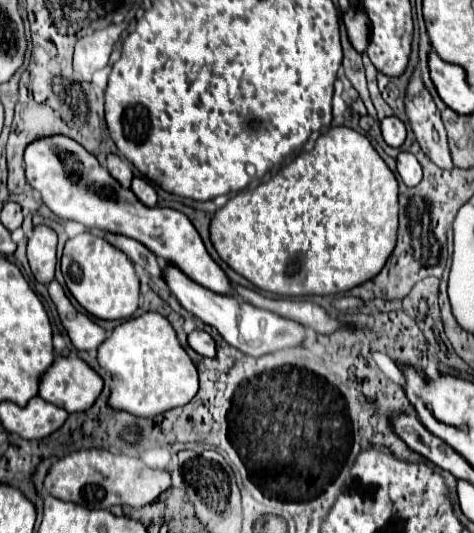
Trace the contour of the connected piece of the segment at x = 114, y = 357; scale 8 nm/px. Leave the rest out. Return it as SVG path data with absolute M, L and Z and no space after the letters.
M144 313L140 317L132 317L118 325L114 333L100 345L98 349L98 361L100 365L112 375L112 393L110 393L110 405L114 409L124 409L138 417L156 417L168 409L186 405L192 401L192 397L198 391L198 371L184 347L180 345L176 331L168 323L166 317L160 313Z

